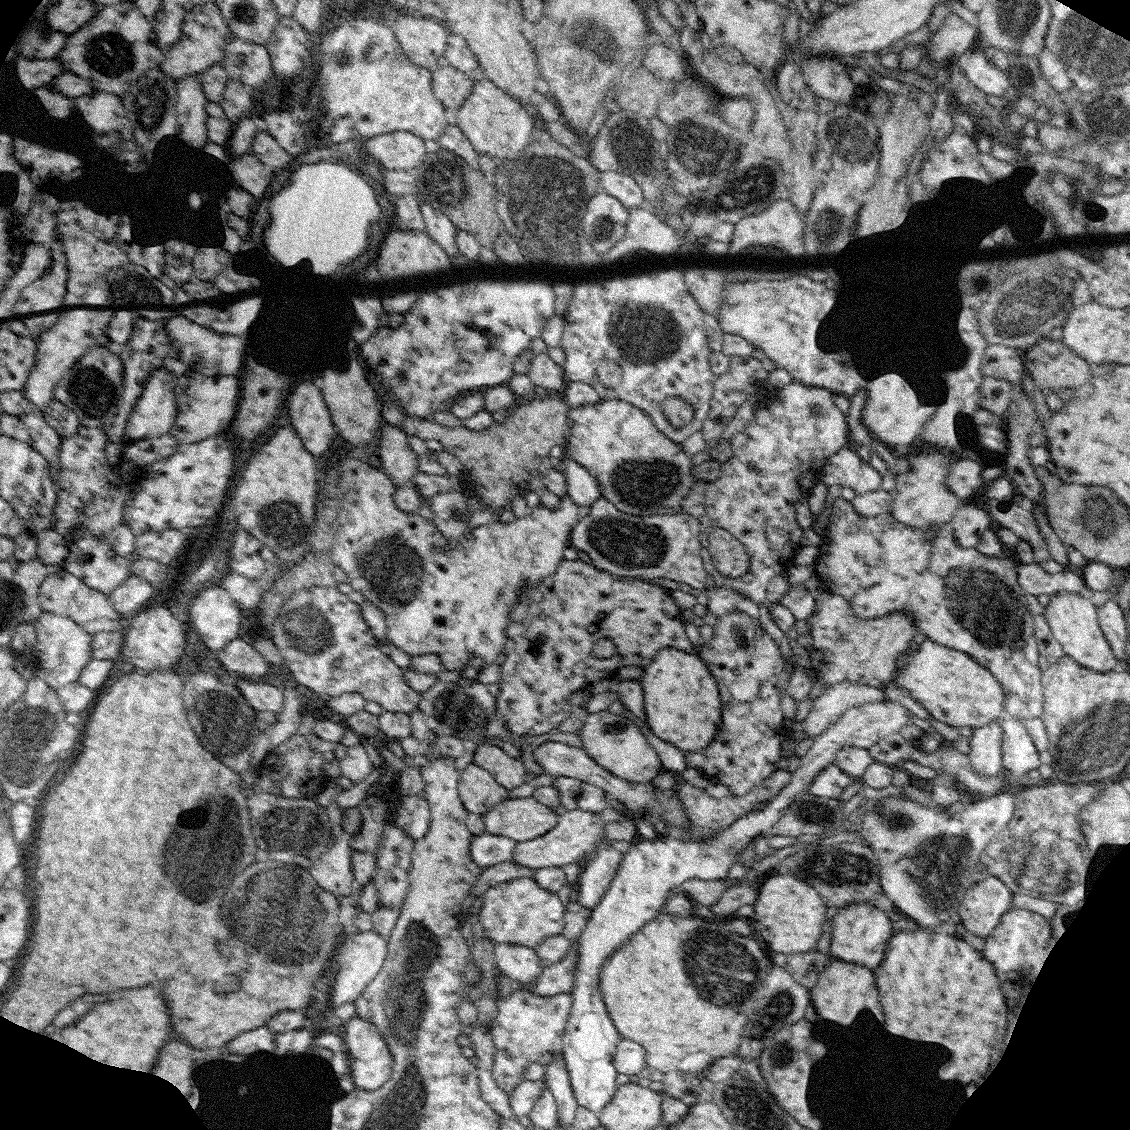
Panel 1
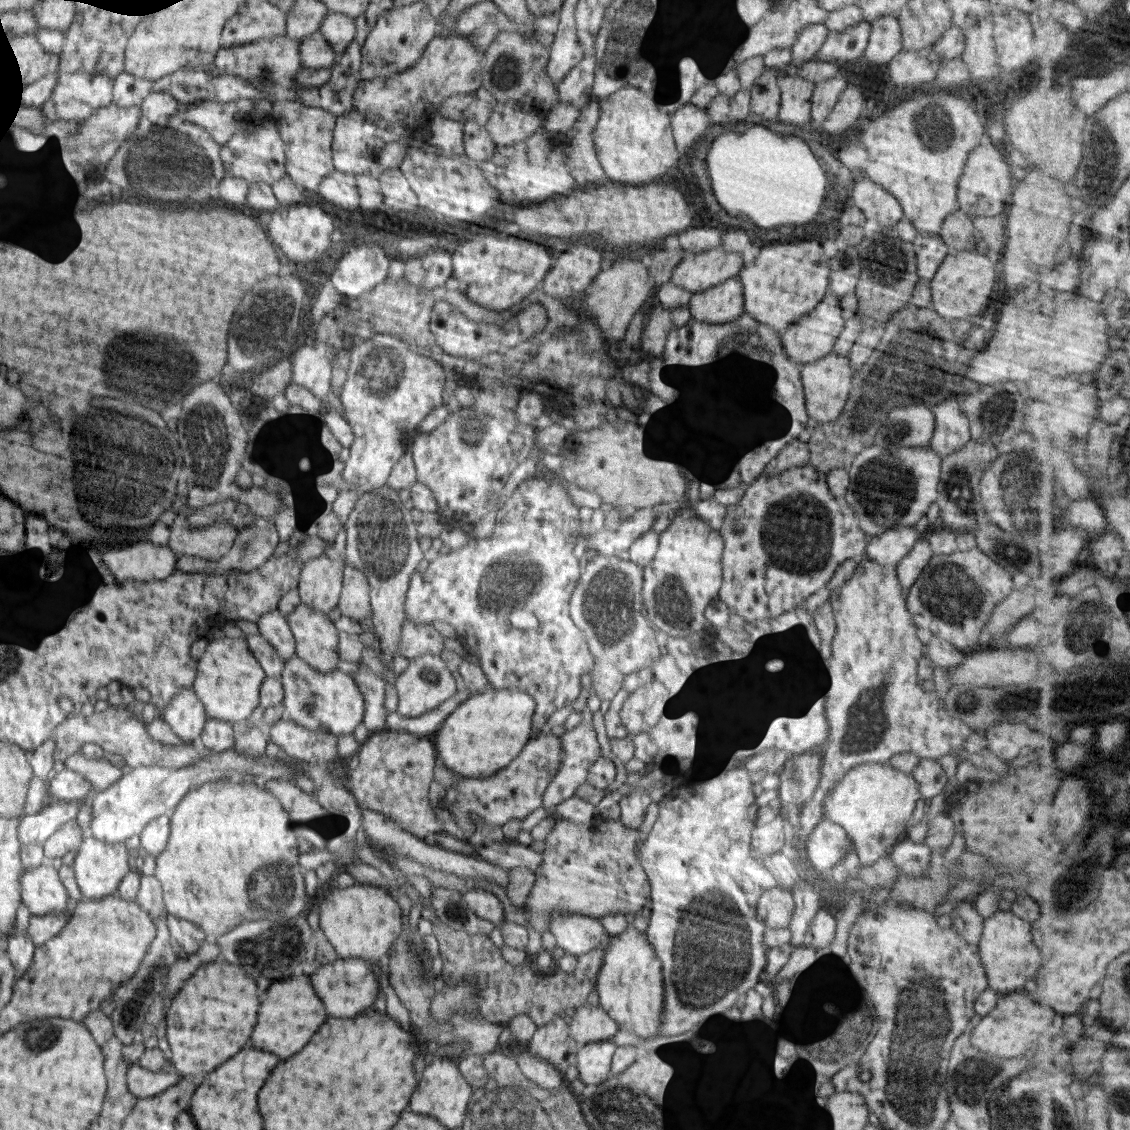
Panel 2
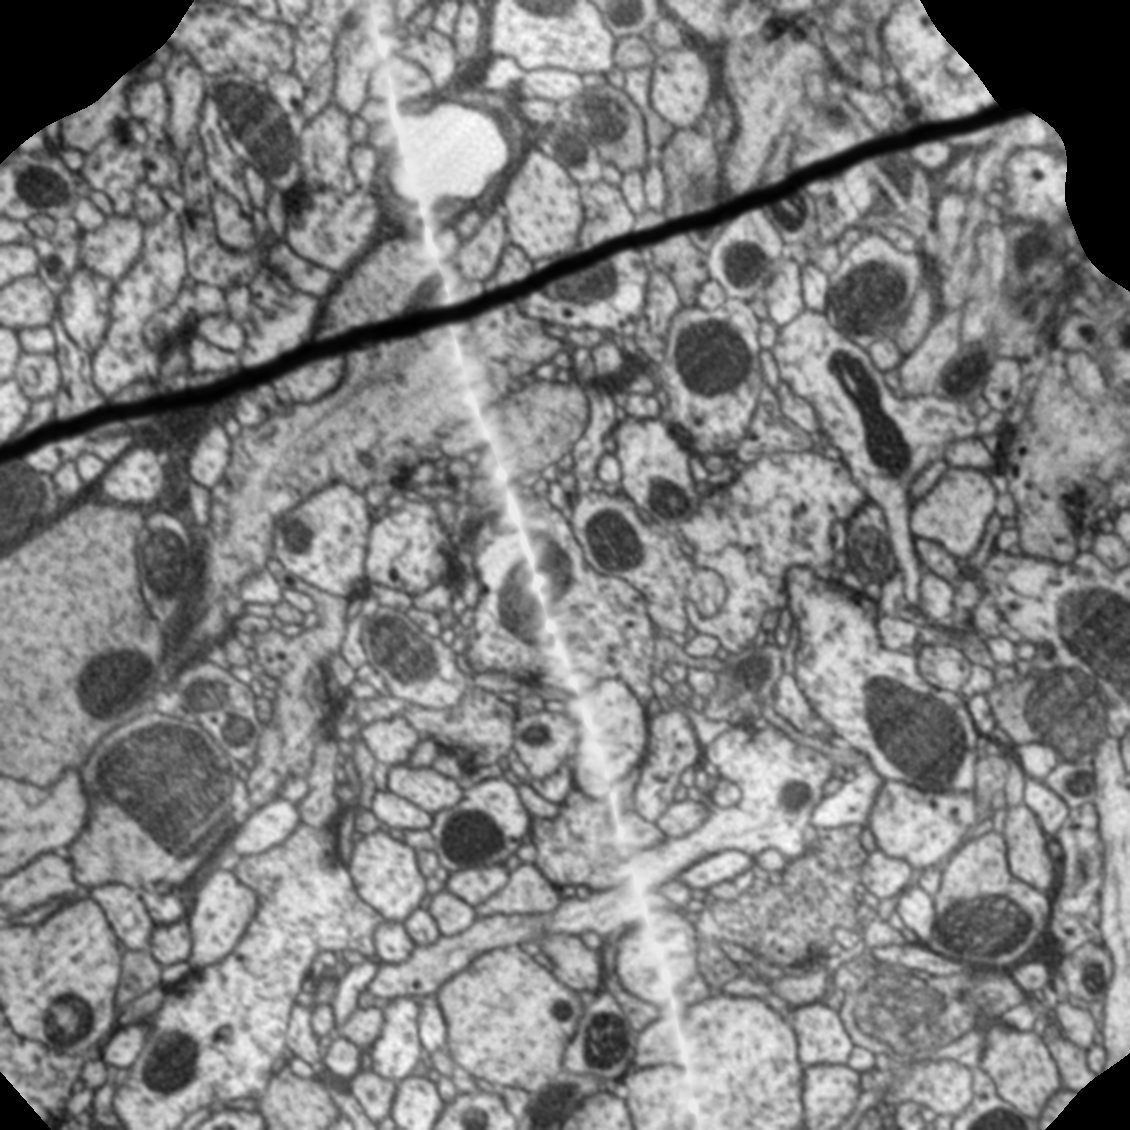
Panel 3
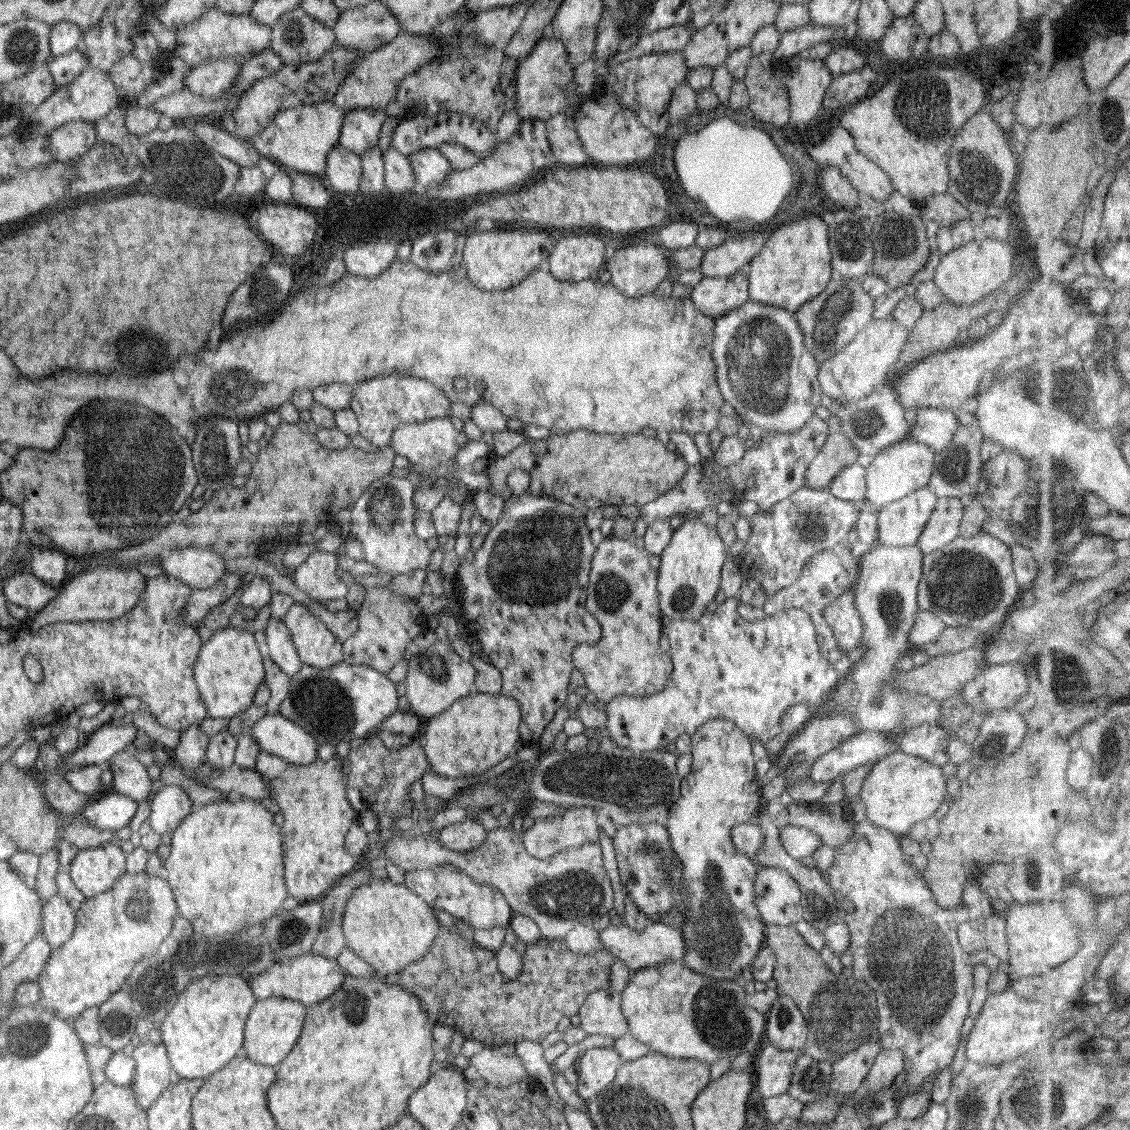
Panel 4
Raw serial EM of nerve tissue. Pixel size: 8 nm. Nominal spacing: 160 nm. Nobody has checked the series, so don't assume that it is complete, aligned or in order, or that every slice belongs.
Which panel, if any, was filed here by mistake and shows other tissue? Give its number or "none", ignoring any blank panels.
none

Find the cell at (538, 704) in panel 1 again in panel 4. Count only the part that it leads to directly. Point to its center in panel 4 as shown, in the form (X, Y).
(524, 594)

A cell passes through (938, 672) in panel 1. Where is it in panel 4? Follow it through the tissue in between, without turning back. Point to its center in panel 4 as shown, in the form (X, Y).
(671, 1009)

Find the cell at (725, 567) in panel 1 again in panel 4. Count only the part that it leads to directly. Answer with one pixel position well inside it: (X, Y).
(622, 589)

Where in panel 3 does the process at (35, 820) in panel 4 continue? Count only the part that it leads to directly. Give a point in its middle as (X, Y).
(295, 1109)

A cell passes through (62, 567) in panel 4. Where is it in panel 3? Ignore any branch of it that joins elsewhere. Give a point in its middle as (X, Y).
(166, 909)

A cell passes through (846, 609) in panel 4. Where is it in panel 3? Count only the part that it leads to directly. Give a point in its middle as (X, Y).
(799, 410)

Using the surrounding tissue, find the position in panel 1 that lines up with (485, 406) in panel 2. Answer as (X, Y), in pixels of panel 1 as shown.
(386, 555)

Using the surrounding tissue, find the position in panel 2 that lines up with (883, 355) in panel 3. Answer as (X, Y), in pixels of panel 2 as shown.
(934, 638)

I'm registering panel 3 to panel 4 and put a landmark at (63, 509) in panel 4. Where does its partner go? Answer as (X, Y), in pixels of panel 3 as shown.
(152, 858)

